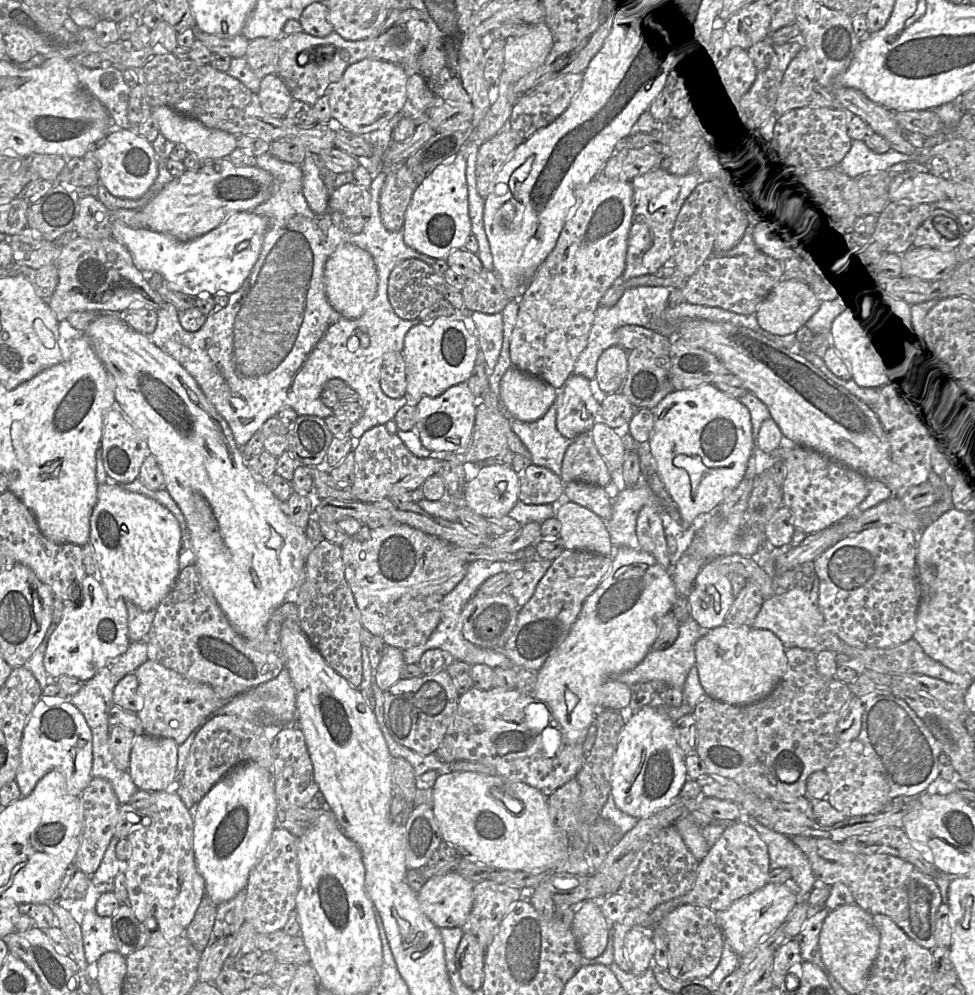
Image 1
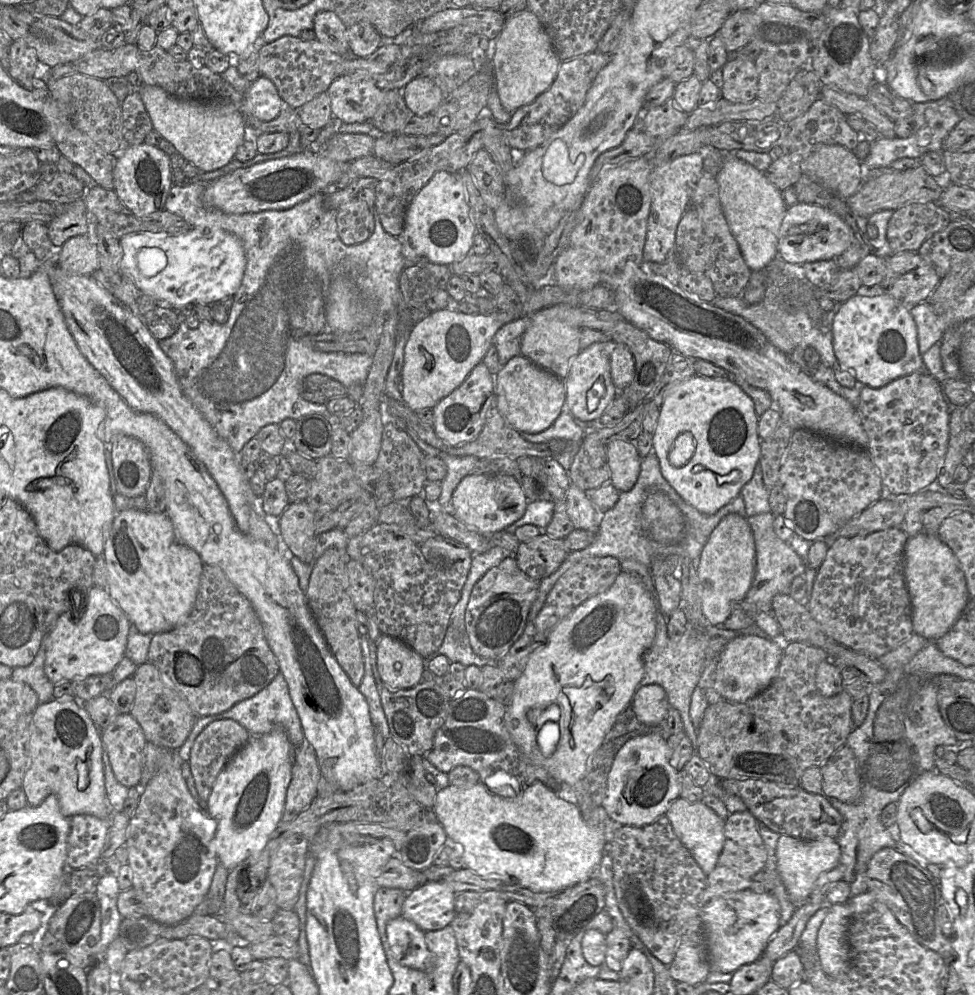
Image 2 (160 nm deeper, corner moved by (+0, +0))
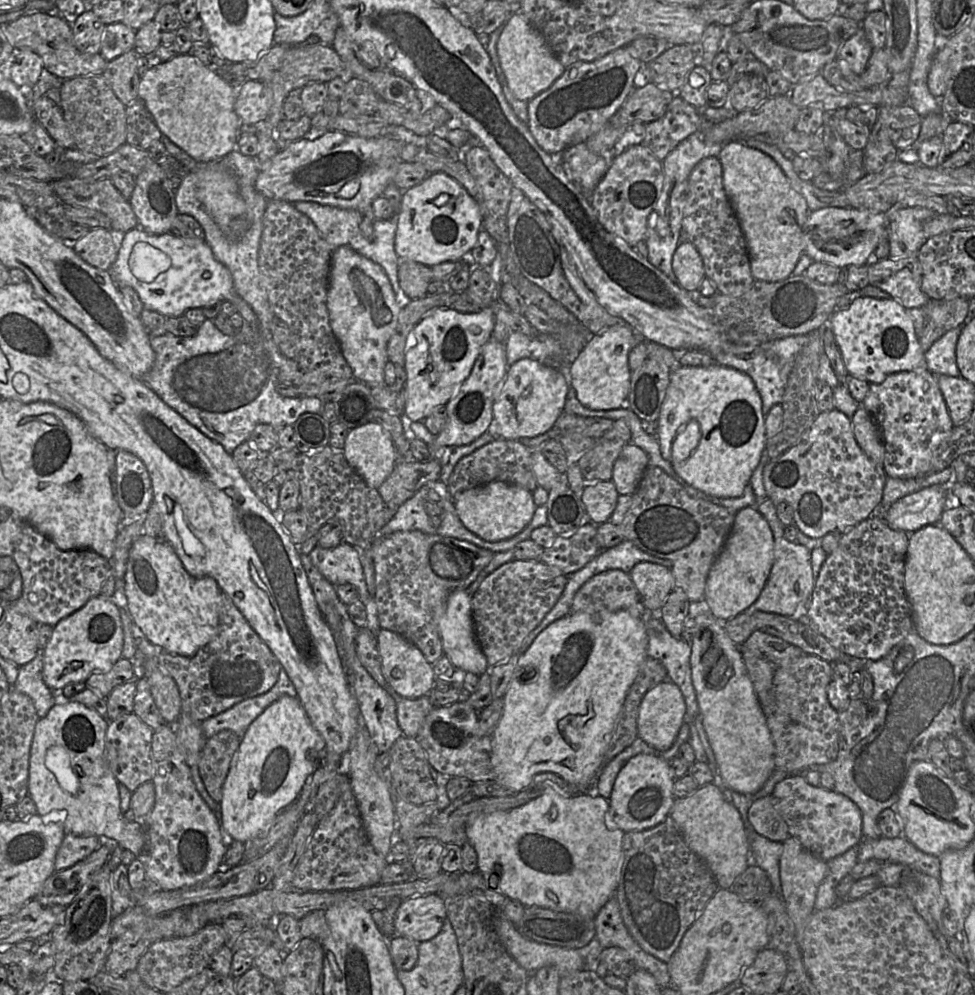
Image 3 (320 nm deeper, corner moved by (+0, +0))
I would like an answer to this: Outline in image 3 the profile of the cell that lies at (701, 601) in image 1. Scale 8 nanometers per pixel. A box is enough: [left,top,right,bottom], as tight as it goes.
[704,506,773,620]

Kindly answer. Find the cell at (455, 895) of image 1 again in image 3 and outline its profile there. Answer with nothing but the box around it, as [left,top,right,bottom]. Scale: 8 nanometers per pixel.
[394,895,447,944]

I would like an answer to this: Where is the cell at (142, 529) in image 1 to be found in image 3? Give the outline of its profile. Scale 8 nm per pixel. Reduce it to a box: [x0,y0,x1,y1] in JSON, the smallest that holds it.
[124,534,221,657]

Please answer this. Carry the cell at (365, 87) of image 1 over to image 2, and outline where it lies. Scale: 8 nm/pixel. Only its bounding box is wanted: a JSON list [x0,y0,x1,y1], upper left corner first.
[326,76,386,123]

